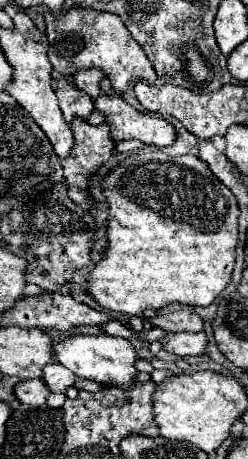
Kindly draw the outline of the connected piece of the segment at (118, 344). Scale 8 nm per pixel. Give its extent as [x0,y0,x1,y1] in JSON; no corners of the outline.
[52,334,136,388]

